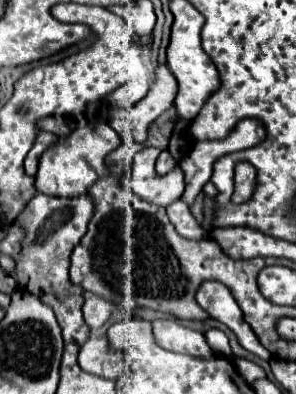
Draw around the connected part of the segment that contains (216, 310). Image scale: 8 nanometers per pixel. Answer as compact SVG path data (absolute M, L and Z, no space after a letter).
M203 282L199 286L195 298L197 298L199 306L205 312L209 312L209 316L213 320L227 324L235 332L239 344L245 350L257 354L263 360L271 360L271 354L257 342L255 332L243 320L243 312L241 312L239 304L235 302L233 294L229 292L229 288L225 284L221 284L221 282Z

